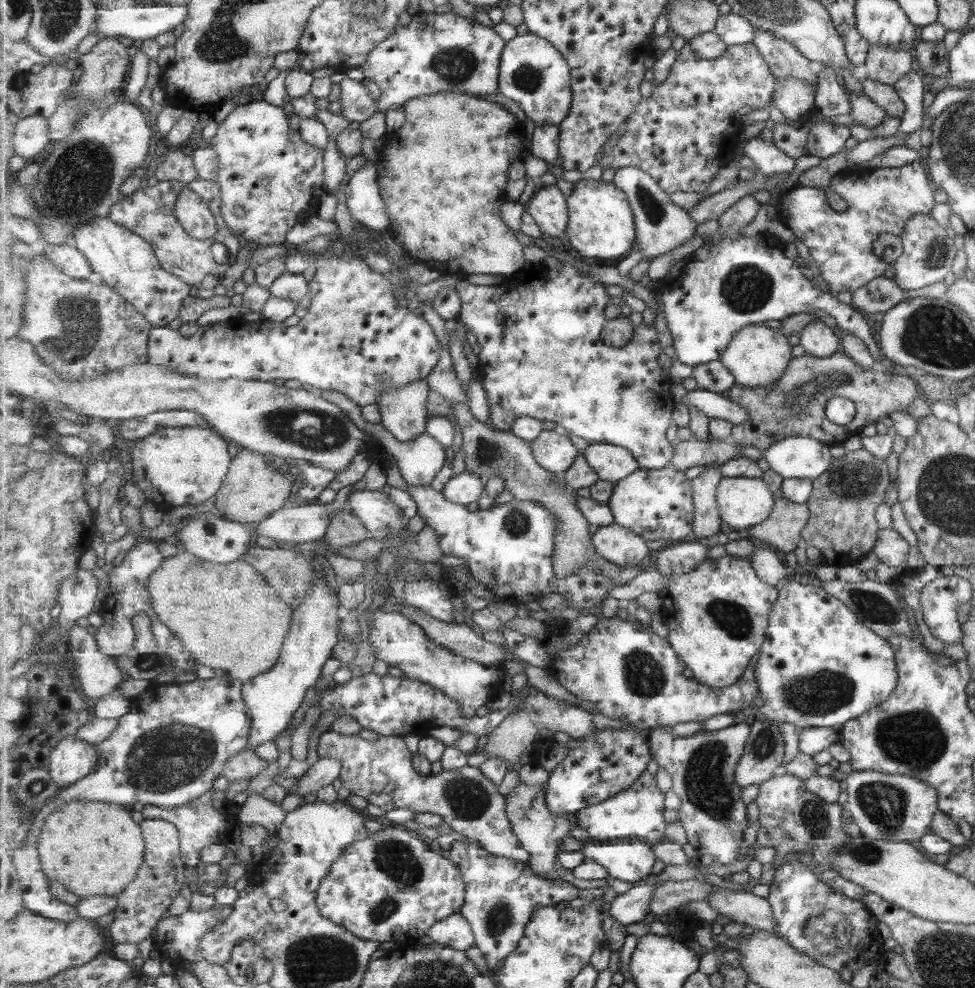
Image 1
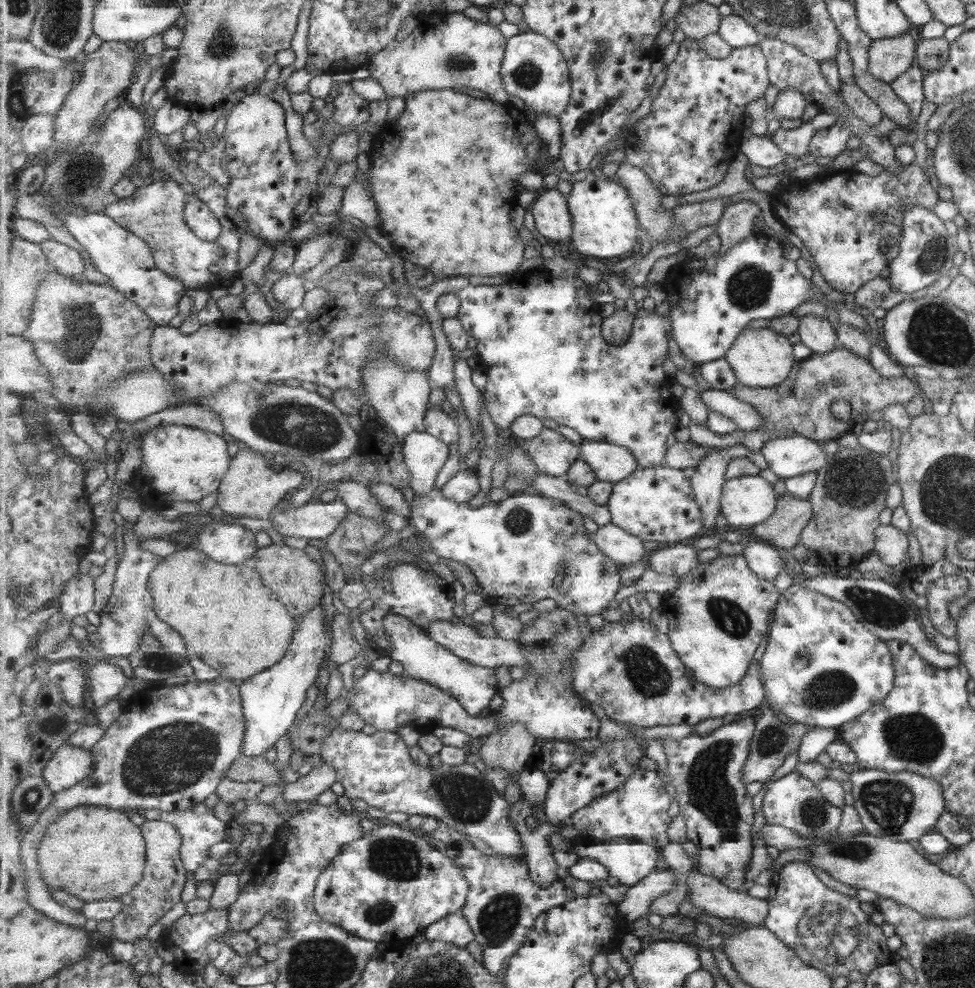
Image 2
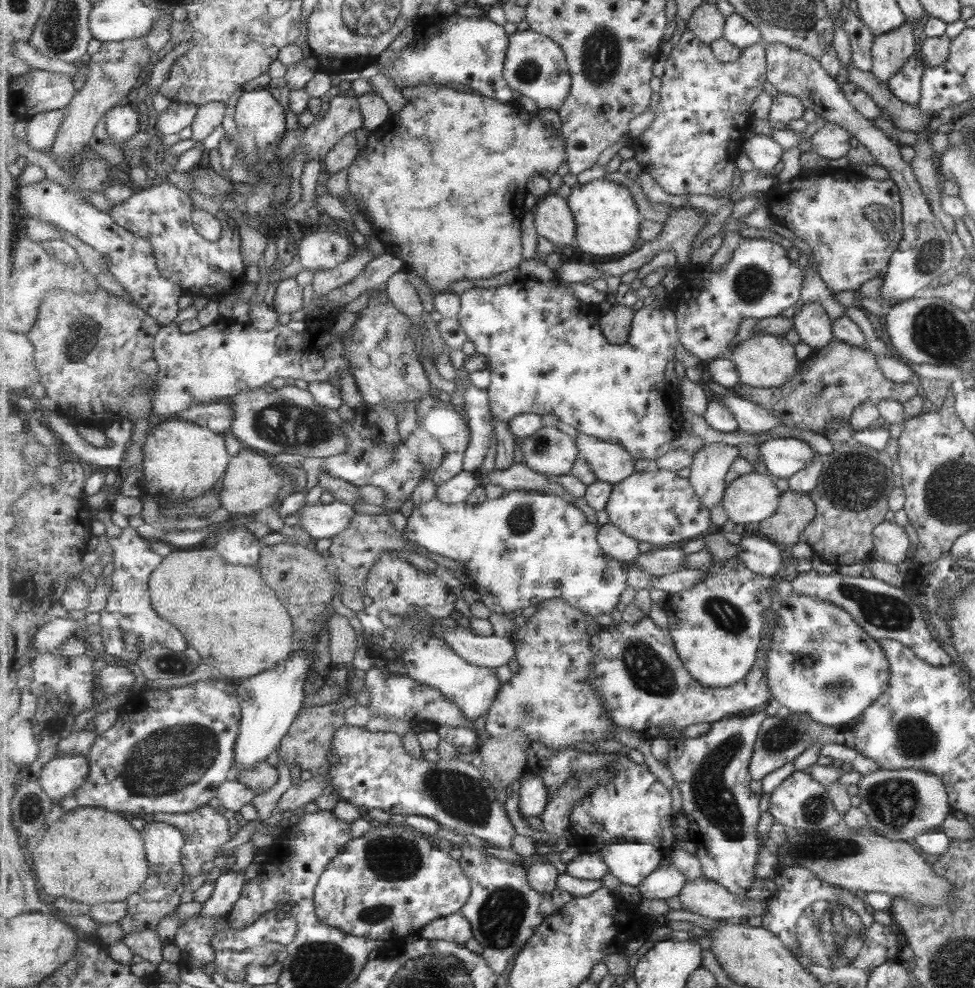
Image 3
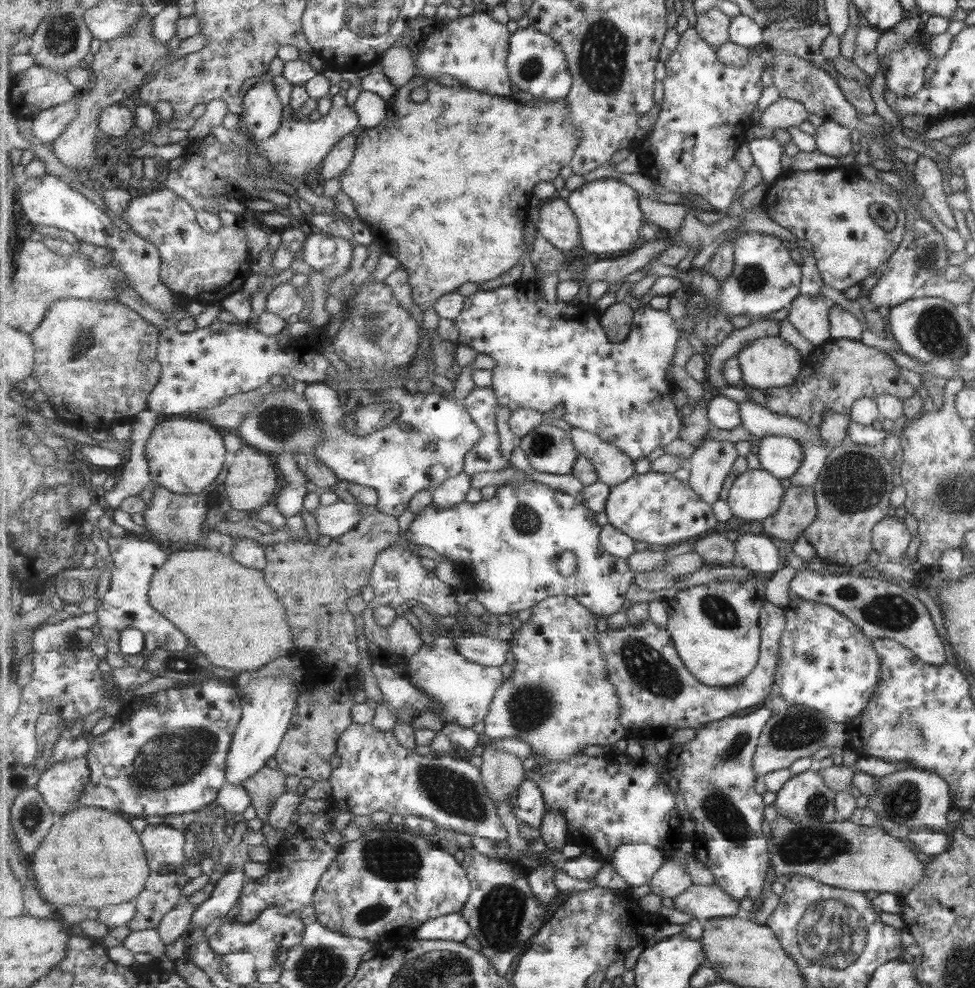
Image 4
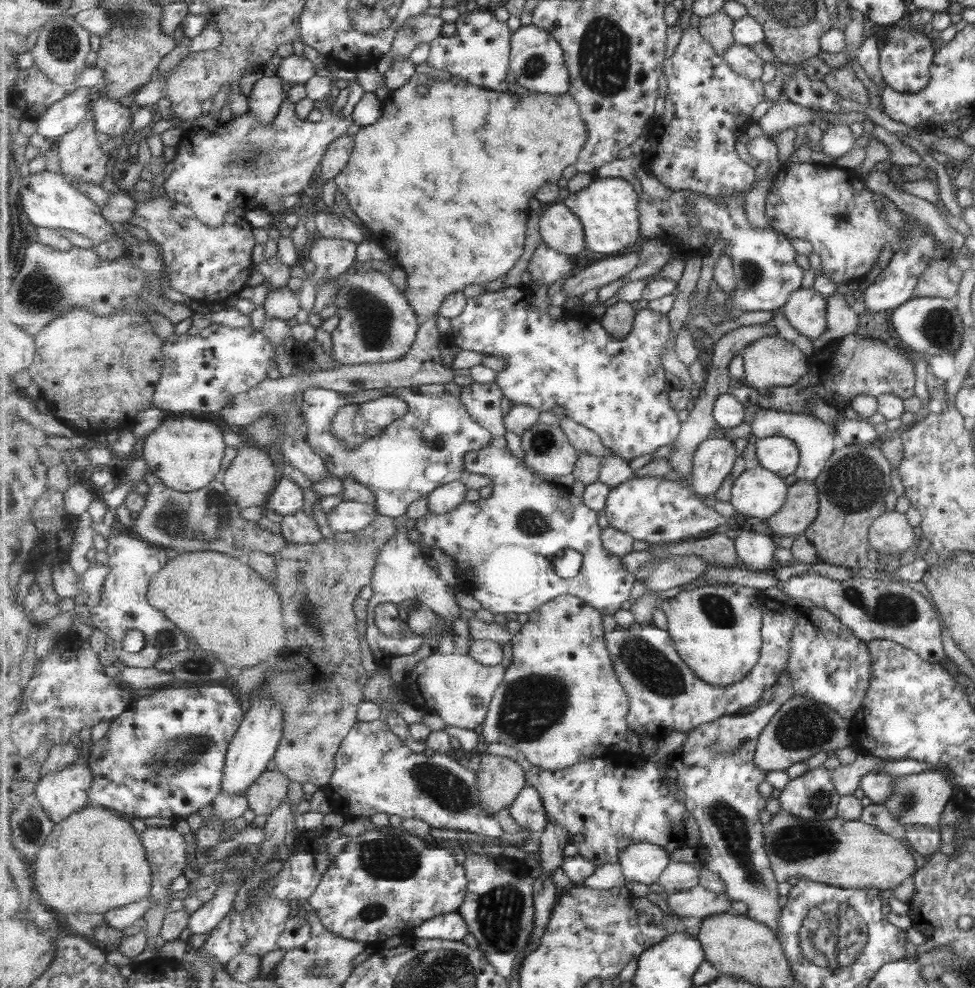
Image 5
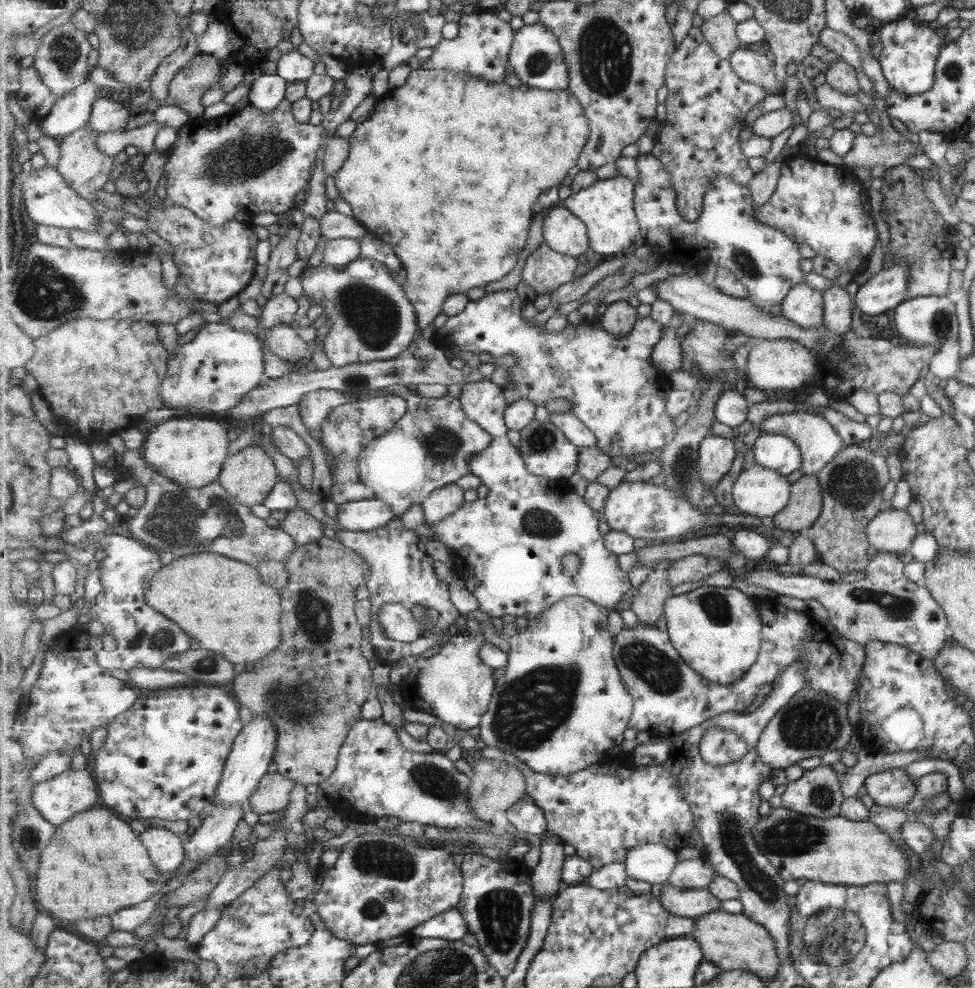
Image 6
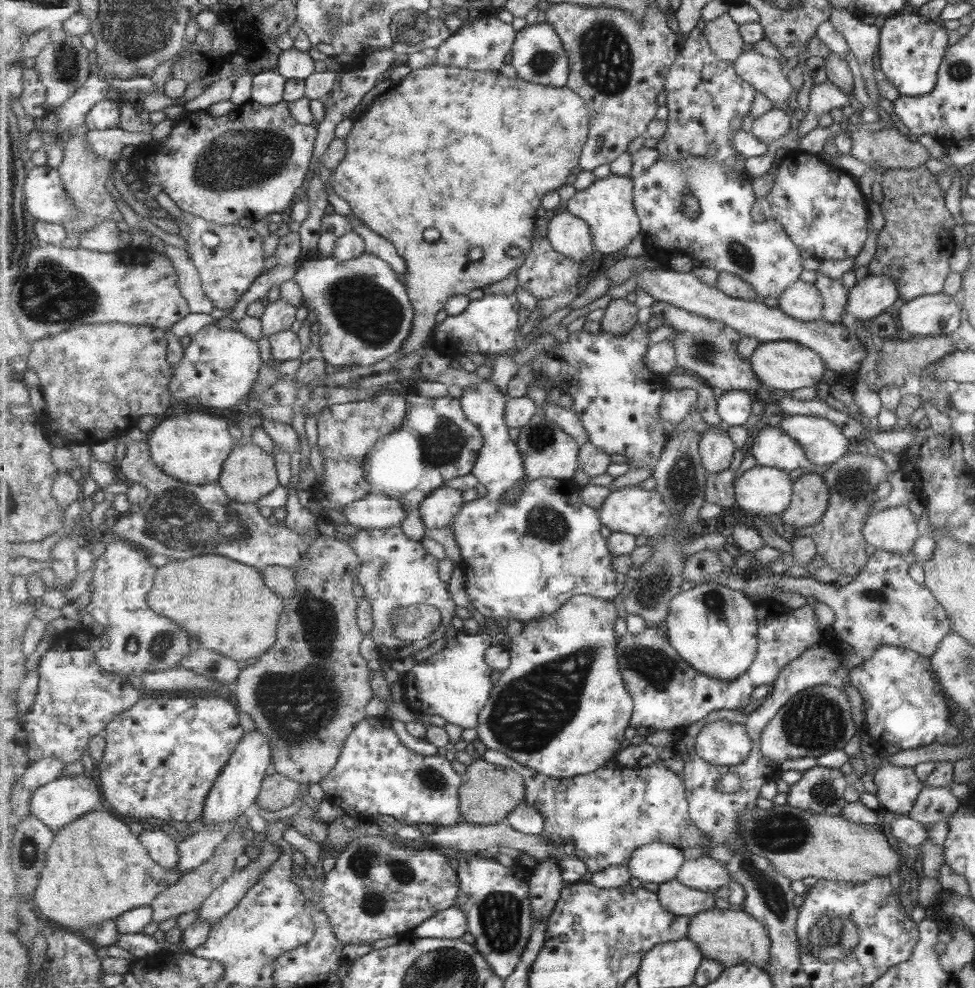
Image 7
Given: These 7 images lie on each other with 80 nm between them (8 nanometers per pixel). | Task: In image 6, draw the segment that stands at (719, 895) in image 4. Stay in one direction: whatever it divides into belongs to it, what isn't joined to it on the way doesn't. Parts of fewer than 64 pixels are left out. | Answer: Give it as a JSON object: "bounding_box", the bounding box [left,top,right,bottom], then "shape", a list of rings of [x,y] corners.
{"bounding_box":[661,884,721,919],"shape":[[[665,884],[662,888],[661,901],[669,912],[690,919],[721,910],[721,901],[710,892],[709,888],[685,888]]]}

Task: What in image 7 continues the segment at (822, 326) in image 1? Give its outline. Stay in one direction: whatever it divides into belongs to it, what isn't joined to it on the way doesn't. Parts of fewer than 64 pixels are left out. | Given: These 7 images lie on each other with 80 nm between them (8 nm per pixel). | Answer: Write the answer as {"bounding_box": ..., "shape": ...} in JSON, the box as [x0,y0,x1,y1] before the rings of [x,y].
{"bounding_box":[778,280,821,321],"shape":[[[799,280],[789,287],[779,298],[778,307],[789,316],[812,321],[821,312],[821,297],[814,284]]]}

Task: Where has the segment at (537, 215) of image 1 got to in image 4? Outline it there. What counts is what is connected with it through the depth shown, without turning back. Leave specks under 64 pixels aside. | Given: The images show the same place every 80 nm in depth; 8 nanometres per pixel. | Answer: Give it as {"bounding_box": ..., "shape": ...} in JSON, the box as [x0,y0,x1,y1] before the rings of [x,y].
{"bounding_box":[538,195,582,250],"shape":[[[560,195],[540,209],[538,231],[559,250],[575,250],[582,243],[580,220]]]}

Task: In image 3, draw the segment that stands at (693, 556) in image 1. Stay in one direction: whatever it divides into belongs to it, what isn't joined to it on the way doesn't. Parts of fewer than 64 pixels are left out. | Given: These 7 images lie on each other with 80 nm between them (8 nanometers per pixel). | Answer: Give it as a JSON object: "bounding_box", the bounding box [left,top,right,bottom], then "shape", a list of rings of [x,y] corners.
{"bounding_box":[633,548,688,576],"shape":[[[662,548],[641,553],[633,562],[654,576],[665,576],[685,568],[684,560],[688,554],[679,548]]]}

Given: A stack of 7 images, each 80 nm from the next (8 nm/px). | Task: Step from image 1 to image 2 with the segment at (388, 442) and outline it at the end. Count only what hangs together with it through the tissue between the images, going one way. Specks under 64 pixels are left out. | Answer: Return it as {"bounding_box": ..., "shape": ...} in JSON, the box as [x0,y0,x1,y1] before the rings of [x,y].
{"bounding_box":[403,430,450,494],"shape":[[[425,430],[408,434],[403,450],[407,456],[411,488],[415,494],[438,493],[436,480],[450,457],[449,445]]]}

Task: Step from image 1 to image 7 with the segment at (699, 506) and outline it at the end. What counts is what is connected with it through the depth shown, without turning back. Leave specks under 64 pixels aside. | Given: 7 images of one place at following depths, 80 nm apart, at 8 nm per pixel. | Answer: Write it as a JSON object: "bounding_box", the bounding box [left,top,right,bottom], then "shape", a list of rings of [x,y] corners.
{"bounding_box":[700,427,737,473],"shape":[[[718,427],[705,430],[700,440],[700,452],[709,473],[718,473],[731,466],[737,448],[727,431]]]}

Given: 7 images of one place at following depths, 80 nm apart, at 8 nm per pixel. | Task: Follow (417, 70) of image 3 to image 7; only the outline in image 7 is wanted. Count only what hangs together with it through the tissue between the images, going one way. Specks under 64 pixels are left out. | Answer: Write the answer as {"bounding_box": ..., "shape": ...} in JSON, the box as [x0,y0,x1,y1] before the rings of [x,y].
{"bounding_box":[430,13,517,71],"shape":[[[485,13],[474,23],[464,23],[461,28],[452,33],[437,49],[436,55],[430,63],[476,71],[498,71],[510,61],[516,36],[517,31],[512,25]]]}

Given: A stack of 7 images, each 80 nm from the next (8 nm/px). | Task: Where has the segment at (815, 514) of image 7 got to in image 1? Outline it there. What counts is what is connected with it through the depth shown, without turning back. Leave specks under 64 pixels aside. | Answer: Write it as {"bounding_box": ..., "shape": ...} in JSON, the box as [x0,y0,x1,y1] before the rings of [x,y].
{"bounding_box":[749,497,809,553],"shape":[[[783,497],[776,501],[770,518],[750,527],[749,534],[785,553],[794,552],[802,541],[803,527],[809,515],[806,503],[793,502]]]}

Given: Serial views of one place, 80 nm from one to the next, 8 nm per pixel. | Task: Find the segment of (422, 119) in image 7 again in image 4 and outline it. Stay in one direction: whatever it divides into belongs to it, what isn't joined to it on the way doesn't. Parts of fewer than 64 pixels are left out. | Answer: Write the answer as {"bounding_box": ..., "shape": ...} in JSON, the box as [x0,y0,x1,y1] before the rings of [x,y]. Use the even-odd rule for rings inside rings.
{"bounding_box":[339,76,581,314],"shape":[[[415,76],[405,86],[399,89],[394,101],[387,102],[386,117],[381,124],[375,128],[365,129],[357,137],[357,152],[347,171],[339,178],[341,190],[346,193],[354,204],[360,220],[371,230],[374,241],[391,256],[401,261],[402,268],[407,270],[410,277],[413,300],[422,310],[423,314],[430,308],[434,308],[439,299],[445,294],[455,292],[469,282],[483,284],[489,280],[499,278],[517,262],[524,258],[525,254],[525,224],[528,220],[527,213],[530,209],[529,200],[533,198],[533,190],[543,182],[553,182],[559,178],[561,170],[570,166],[575,159],[577,147],[581,144],[581,130],[572,125],[571,107],[567,99],[537,99],[529,104],[519,104],[513,97],[501,98],[483,94],[477,90],[467,88],[467,84],[460,84],[455,87],[441,86],[437,80],[427,76]],[[417,86],[429,88],[429,100],[425,102],[413,102],[411,92]]]}

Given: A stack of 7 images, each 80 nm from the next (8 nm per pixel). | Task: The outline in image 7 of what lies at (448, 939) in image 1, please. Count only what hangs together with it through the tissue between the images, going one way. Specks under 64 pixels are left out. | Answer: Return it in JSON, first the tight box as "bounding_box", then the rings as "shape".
{"bounding_box":[413,906,467,939],"shape":[[[457,906],[439,911],[413,930],[415,936],[428,939],[460,939],[467,931],[466,913]]]}

